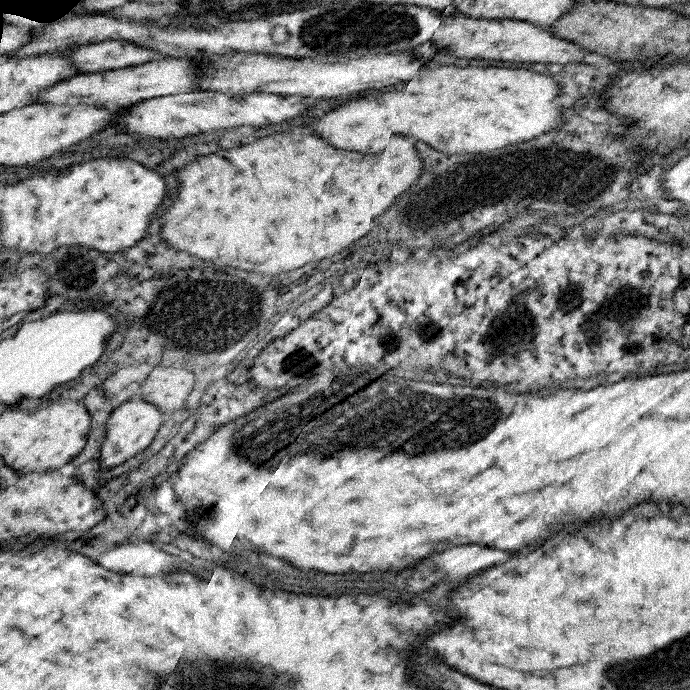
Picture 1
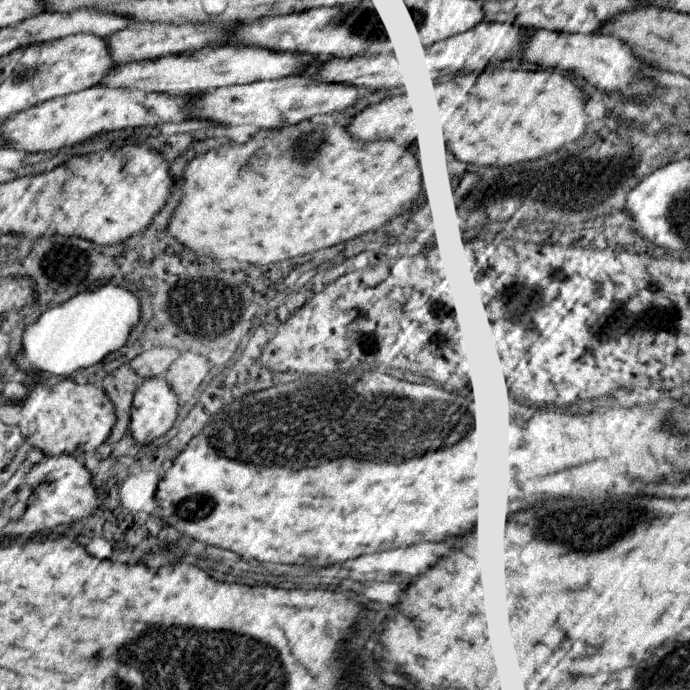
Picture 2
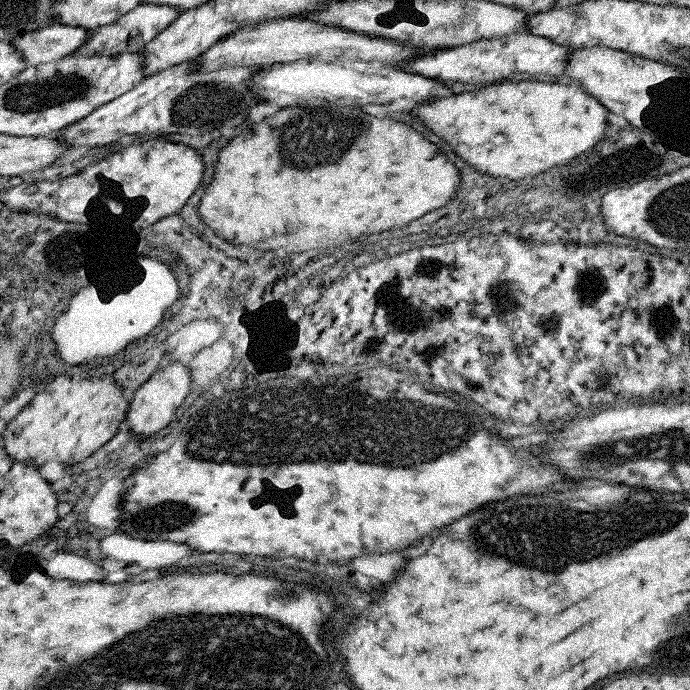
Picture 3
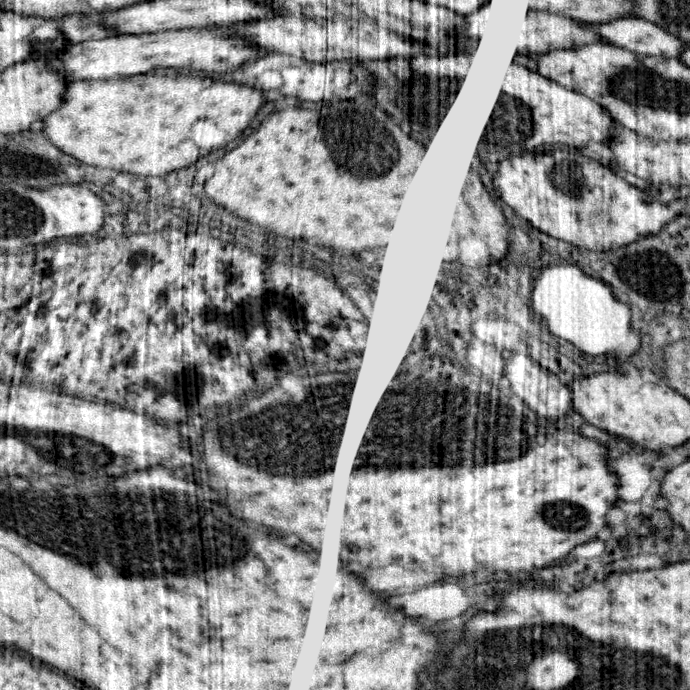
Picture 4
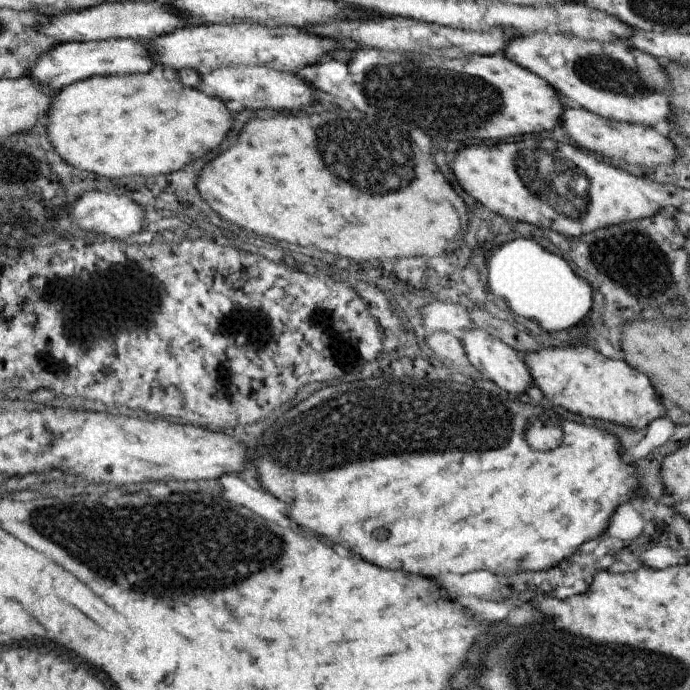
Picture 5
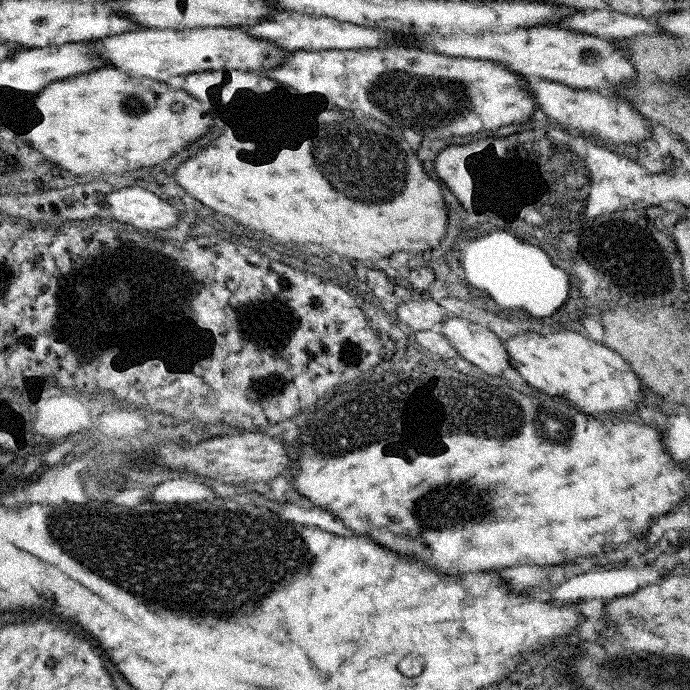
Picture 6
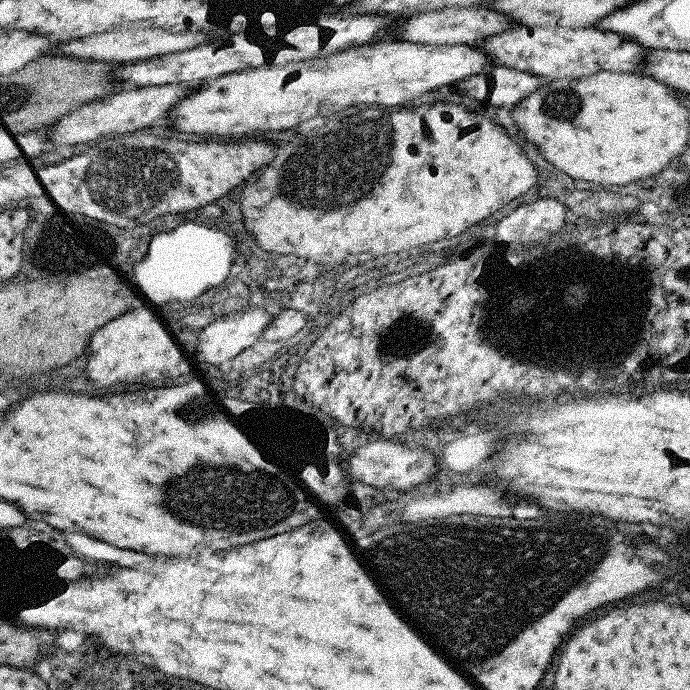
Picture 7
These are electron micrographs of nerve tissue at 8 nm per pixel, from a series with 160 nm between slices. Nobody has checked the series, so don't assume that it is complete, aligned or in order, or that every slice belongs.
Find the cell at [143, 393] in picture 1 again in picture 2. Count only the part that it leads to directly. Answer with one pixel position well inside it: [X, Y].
[187, 373]

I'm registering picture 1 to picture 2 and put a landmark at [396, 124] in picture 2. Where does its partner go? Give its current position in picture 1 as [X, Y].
[409, 112]

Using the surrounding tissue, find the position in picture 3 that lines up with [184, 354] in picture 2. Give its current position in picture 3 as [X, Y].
[192, 353]

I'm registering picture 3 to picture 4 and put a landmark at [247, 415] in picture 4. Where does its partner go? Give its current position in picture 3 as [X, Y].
[420, 412]

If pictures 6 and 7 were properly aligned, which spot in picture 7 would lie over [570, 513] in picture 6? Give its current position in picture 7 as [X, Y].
[137, 502]

